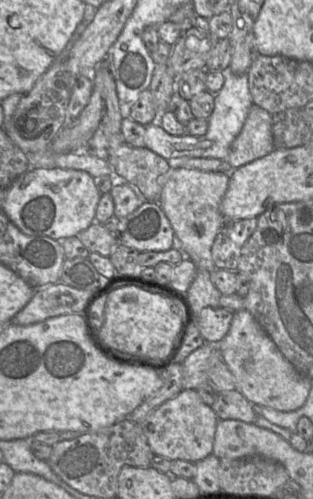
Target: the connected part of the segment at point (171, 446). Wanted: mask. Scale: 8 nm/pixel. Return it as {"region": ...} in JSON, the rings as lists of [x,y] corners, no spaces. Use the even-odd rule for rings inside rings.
{"region":[[[185,389],[137,424],[140,424],[154,455],[171,461],[184,460],[197,463],[212,454],[218,421],[212,407],[201,400],[197,390]]]}

